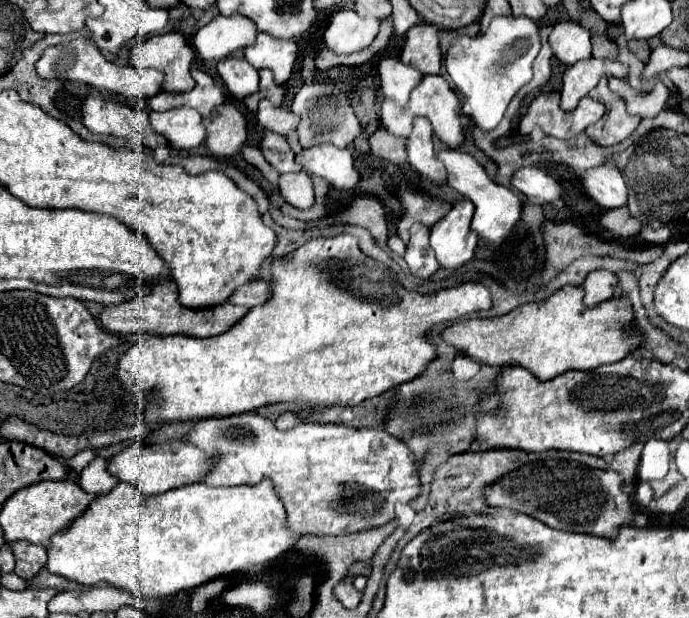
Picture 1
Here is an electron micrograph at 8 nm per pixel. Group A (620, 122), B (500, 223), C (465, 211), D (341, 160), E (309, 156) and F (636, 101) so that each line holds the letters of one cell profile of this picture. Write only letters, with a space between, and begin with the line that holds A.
A
B
C
D E
F

